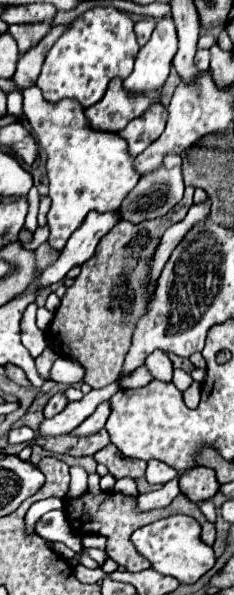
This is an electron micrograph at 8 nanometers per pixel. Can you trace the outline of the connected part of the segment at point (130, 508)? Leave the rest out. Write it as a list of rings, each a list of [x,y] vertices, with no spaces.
[[[86,492],[84,496],[76,498],[76,500],[70,500],[66,502],[66,512],[68,512],[68,520],[70,520],[70,526],[78,532],[78,534],[102,534],[108,538],[108,546],[106,546],[106,552],[110,552],[110,558],[114,562],[118,562],[120,566],[126,566],[126,570],[130,572],[140,572],[140,570],[146,570],[150,568],[148,560],[144,556],[140,556],[136,552],[136,548],[132,546],[130,542],[130,536],[134,530],[138,530],[140,526],[146,526],[154,520],[160,520],[160,518],[166,518],[166,516],[172,516],[172,514],[188,514],[192,518],[196,518],[202,526],[202,540],[212,546],[214,544],[214,538],[216,538],[216,528],[212,522],[208,522],[204,518],[204,514],[200,512],[198,504],[192,504],[190,500],[186,500],[184,494],[178,494],[174,498],[174,502],[166,508],[160,508],[160,510],[150,510],[150,512],[138,512],[136,510],[136,500],[130,498],[130,496],[124,496],[124,494],[118,494],[118,492],[102,492],[100,496],[94,496],[90,492]]]

